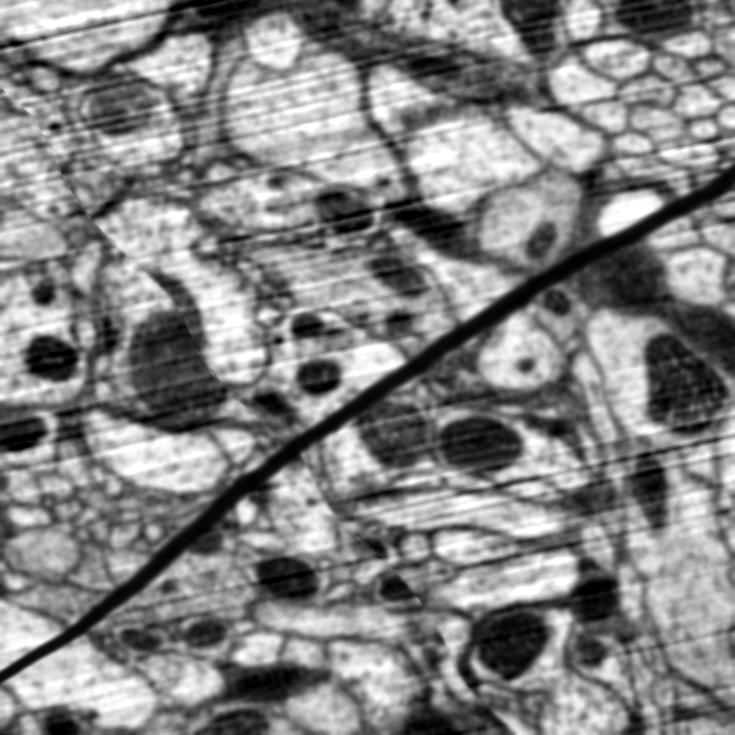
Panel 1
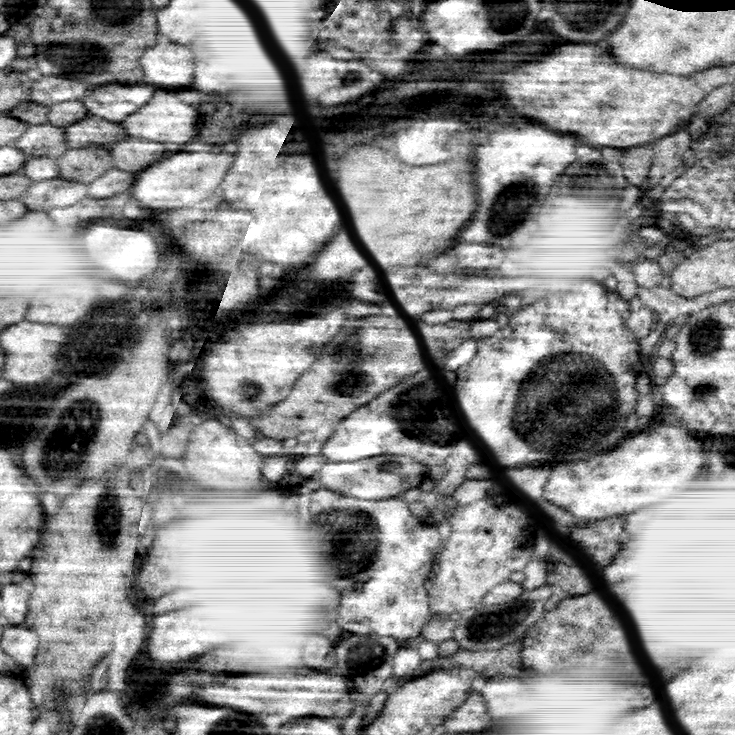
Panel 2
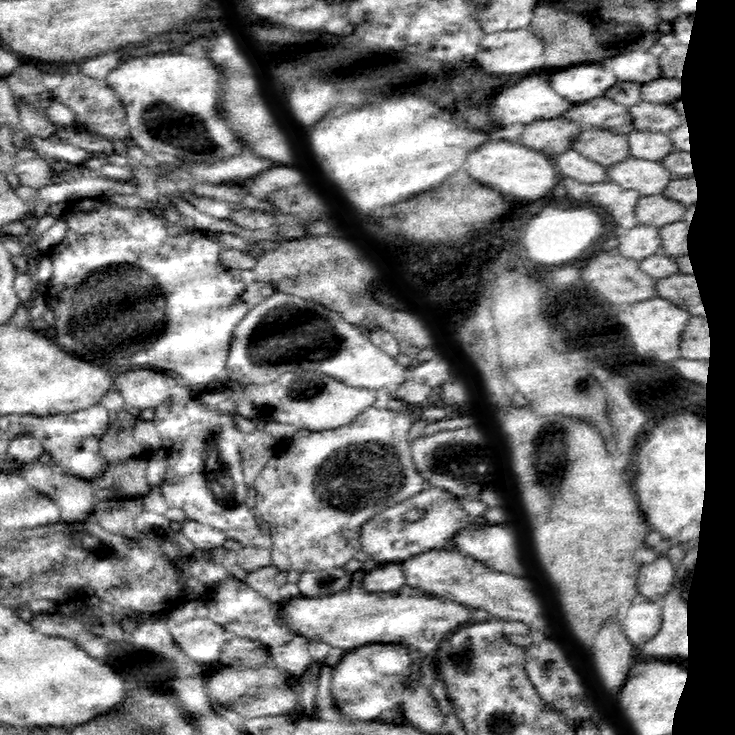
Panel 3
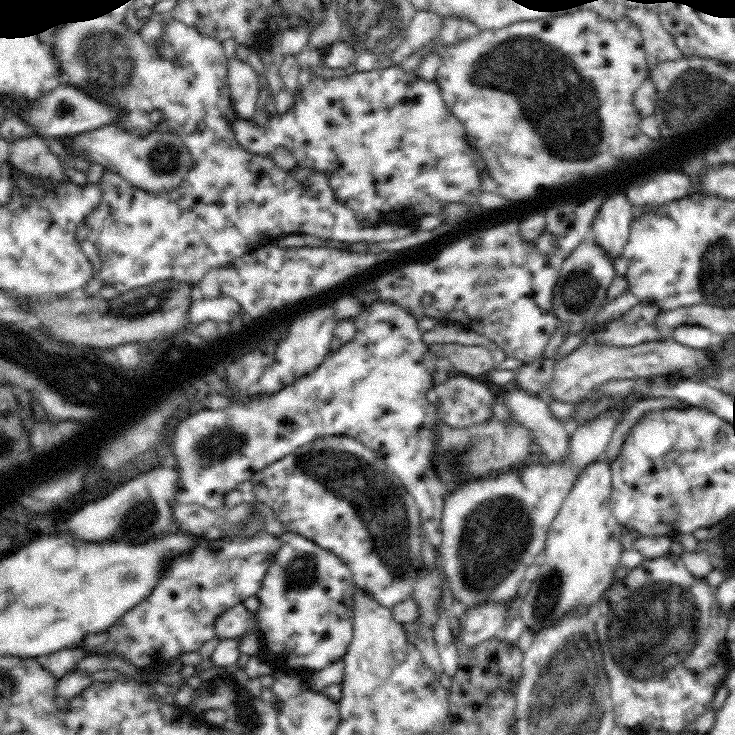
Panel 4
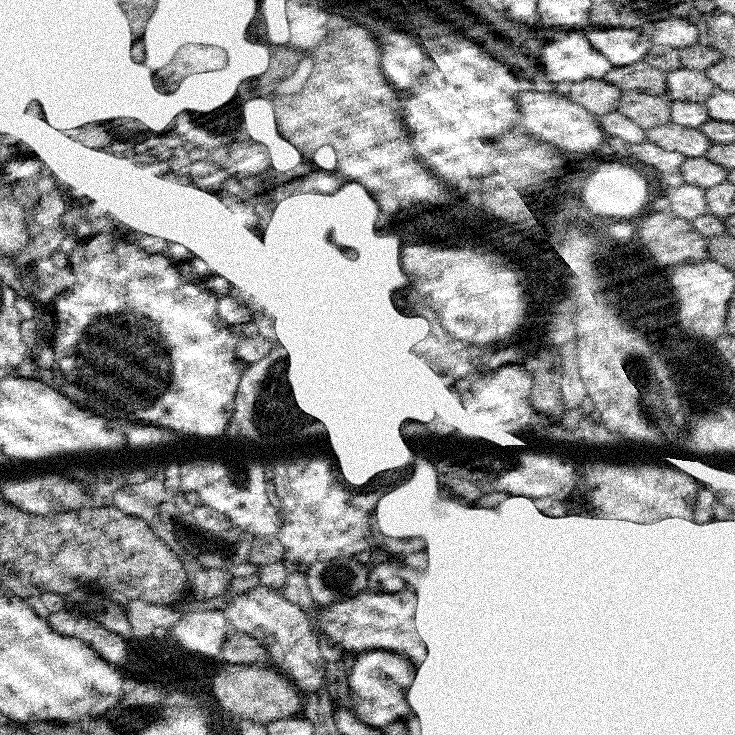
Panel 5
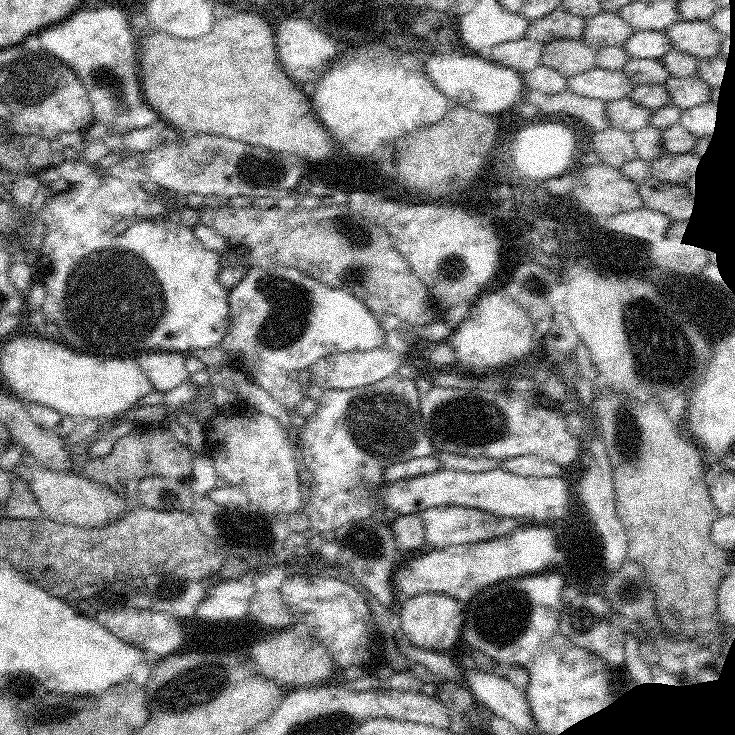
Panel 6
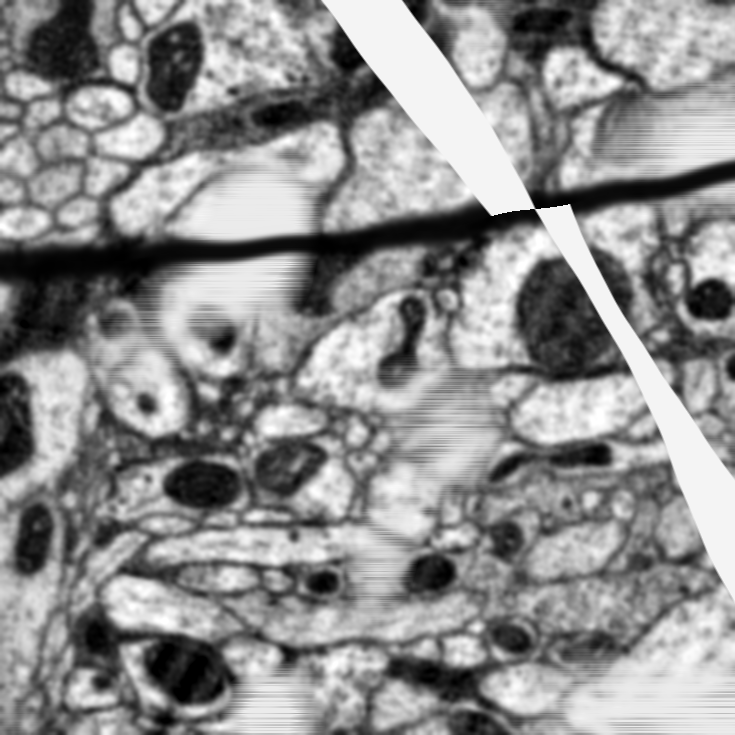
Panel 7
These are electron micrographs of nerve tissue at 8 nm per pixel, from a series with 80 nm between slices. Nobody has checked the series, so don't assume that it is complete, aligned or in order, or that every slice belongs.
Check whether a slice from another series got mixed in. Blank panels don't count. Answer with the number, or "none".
4

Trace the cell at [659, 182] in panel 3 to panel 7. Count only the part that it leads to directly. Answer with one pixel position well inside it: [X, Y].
[19, 223]

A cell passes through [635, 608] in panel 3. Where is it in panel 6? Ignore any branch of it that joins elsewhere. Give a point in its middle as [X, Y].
[727, 531]

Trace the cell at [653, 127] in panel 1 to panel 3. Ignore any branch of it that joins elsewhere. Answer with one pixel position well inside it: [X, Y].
[609, 148]

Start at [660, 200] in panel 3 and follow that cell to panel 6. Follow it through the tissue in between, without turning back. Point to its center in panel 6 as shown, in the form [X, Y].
[626, 114]

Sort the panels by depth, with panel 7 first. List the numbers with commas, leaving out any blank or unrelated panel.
7, 1, 6, 2, 5, 3

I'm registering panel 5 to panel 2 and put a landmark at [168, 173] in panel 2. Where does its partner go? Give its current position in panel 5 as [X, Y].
[561, 114]

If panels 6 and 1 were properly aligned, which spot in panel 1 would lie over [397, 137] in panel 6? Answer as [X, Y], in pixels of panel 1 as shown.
[486, 188]

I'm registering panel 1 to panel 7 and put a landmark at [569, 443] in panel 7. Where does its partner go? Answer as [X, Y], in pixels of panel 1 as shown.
[176, 492]

